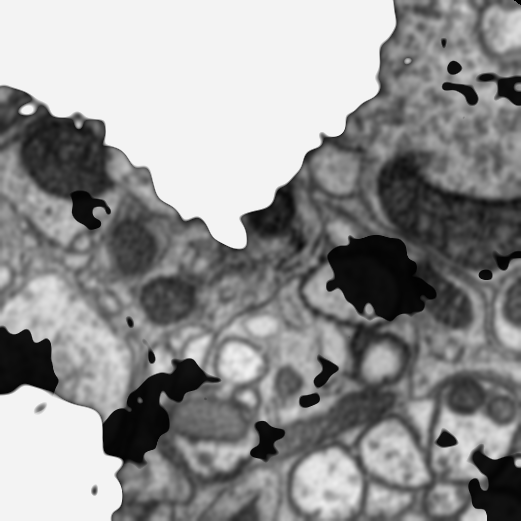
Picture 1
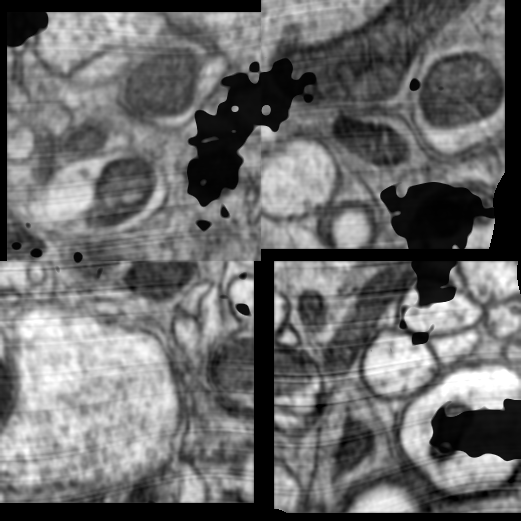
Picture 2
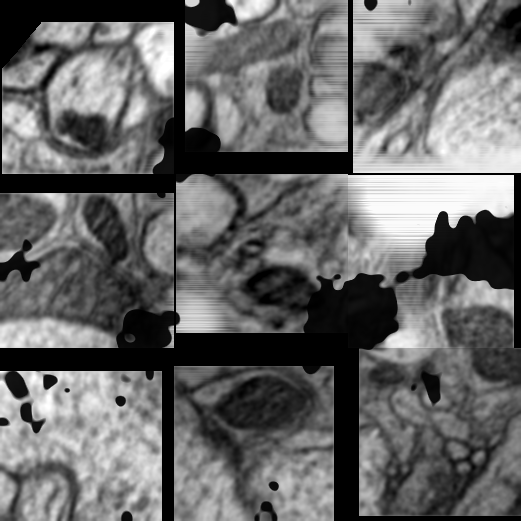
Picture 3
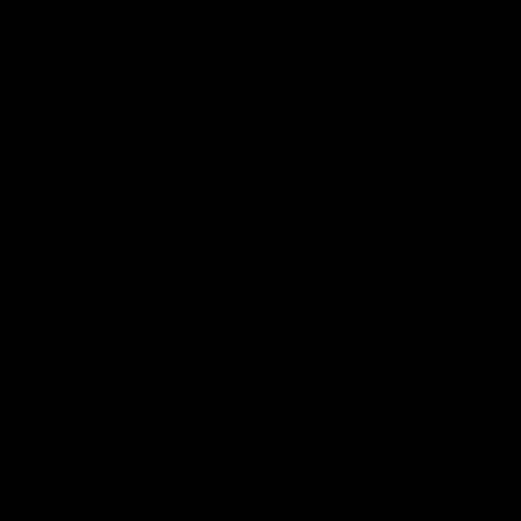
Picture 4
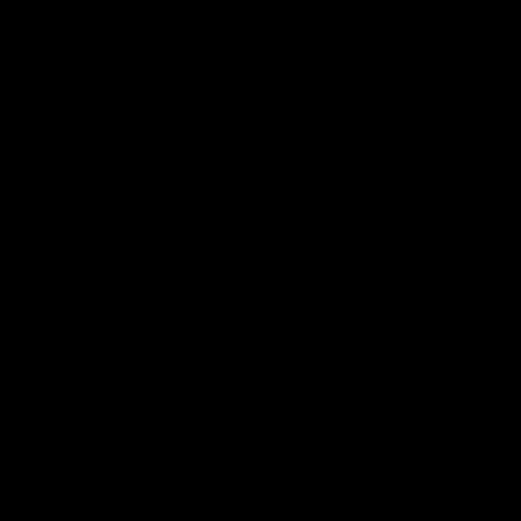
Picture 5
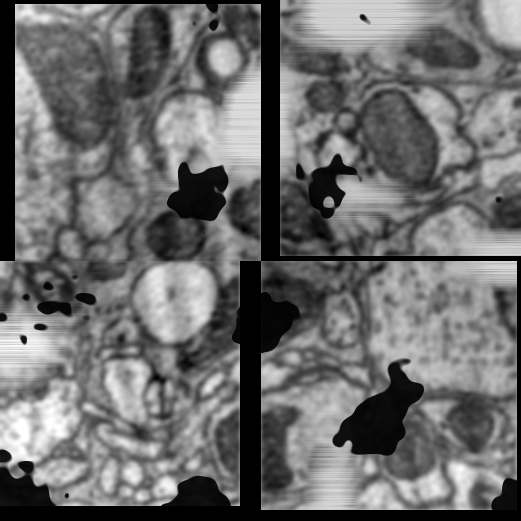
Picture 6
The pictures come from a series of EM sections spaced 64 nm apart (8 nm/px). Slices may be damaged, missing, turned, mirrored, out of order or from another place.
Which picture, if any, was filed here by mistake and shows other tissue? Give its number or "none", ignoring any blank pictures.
none

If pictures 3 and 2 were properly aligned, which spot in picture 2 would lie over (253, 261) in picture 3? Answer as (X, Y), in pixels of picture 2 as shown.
(245, 184)

